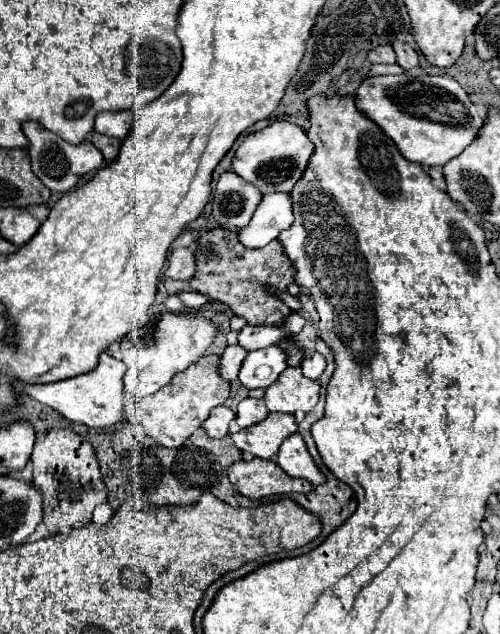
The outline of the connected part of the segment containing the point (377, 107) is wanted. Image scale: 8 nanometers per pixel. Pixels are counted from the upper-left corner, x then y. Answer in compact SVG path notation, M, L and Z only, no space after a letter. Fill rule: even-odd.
M411 74L365 78L355 92L357 108L371 116L397 144L399 152L417 164L443 166L477 140L483 116L477 112L463 86L447 76Z

